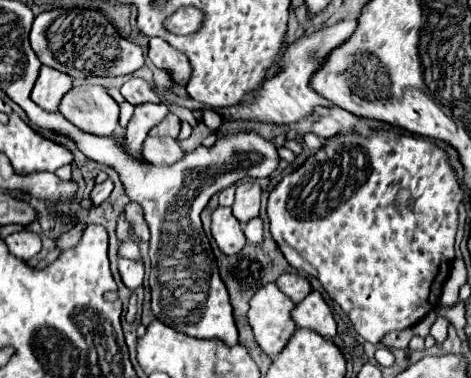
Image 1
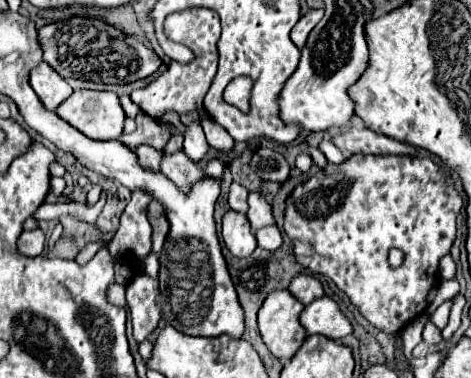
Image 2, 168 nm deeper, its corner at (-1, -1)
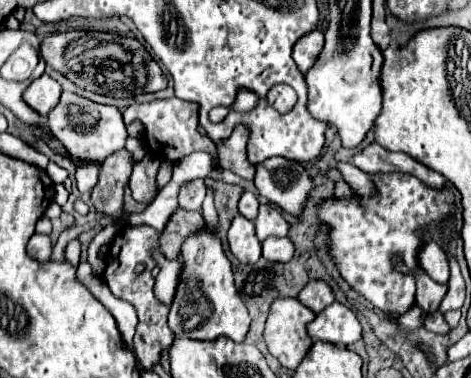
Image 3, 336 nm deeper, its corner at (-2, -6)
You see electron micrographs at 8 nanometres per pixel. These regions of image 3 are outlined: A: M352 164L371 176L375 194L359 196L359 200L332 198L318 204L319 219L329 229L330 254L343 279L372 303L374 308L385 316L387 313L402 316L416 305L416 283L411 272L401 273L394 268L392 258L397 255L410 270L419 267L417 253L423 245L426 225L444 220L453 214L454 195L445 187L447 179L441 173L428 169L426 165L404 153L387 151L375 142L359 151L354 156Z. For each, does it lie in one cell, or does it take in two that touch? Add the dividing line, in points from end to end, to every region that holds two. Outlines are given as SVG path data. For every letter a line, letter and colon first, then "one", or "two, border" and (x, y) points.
A: two, border (370, 175), (380, 172), (405, 172), (419, 178), (432, 188), (445, 188)

